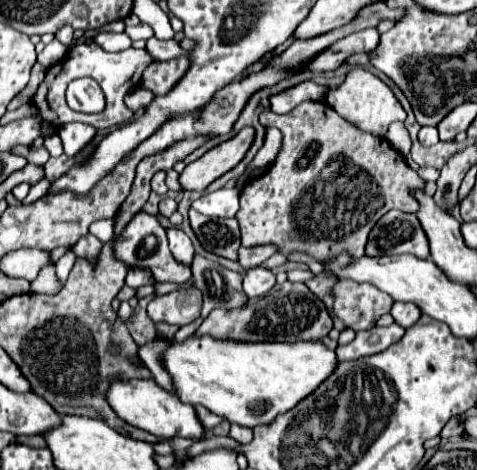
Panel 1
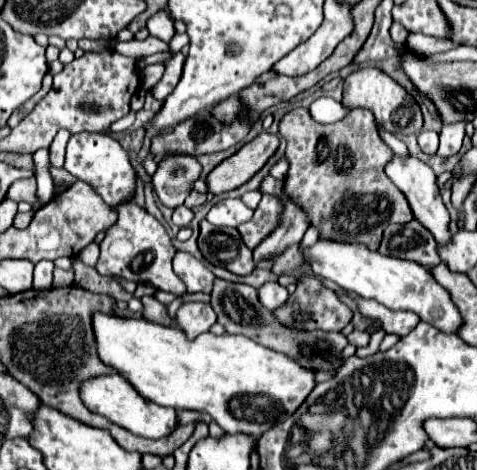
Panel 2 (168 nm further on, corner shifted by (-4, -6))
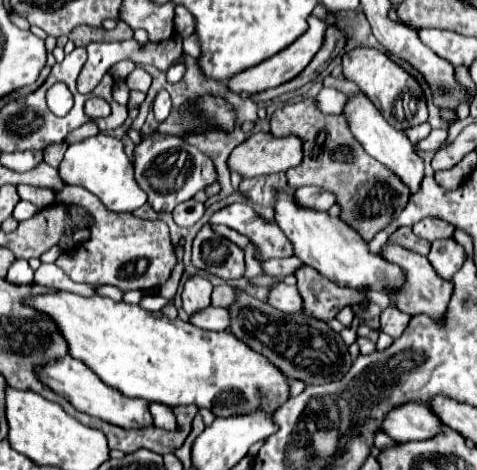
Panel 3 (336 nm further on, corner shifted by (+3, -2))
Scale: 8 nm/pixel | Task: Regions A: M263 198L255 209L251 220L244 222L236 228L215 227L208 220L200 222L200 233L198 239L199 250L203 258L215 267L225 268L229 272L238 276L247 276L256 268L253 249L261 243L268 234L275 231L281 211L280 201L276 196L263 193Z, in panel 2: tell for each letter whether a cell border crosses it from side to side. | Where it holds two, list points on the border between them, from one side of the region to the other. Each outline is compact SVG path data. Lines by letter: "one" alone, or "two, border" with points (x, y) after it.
A: two, border (235, 229), (238, 231), (242, 241), (252, 251)

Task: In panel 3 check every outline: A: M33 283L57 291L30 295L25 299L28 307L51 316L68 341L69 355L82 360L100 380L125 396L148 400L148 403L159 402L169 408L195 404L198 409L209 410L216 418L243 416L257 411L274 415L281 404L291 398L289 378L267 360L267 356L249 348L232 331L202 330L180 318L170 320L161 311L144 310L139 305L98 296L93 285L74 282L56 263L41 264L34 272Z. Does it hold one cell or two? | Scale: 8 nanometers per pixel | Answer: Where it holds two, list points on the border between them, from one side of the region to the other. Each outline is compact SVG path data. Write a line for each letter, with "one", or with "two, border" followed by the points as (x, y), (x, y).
A: two, border (57, 291), (71, 291), (85, 296), (96, 295)

